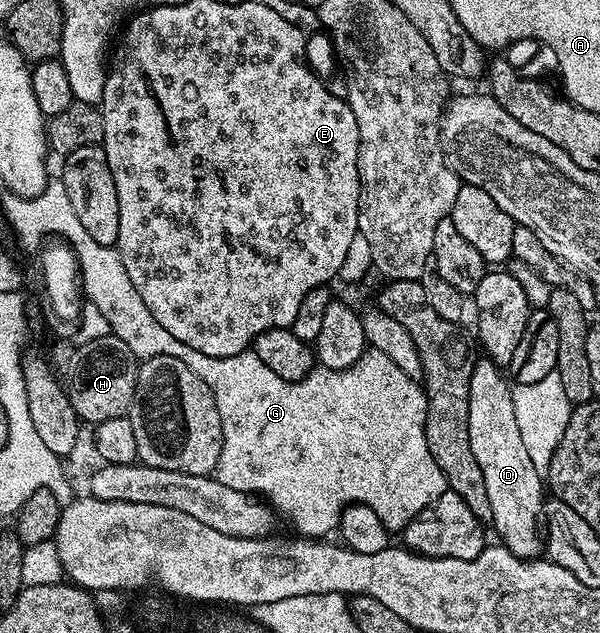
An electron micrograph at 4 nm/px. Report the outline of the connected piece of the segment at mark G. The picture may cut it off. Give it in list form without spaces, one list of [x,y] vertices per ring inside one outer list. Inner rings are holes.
[[[172,339],[171,353],[177,360],[189,364],[189,368],[193,368],[193,372],[197,372],[197,376],[201,376],[201,380],[205,380],[205,384],[209,384],[209,388],[217,400],[217,412],[221,416],[221,432],[223,433],[223,447],[217,467],[219,482],[225,484],[225,488],[237,488],[237,492],[262,496],[280,515],[288,514],[291,517],[292,524],[299,529],[296,531],[311,532],[307,530],[331,529],[334,531],[338,527],[343,510],[347,506],[359,503],[373,508],[389,531],[399,532],[403,527],[408,526],[418,514],[424,513],[432,502],[436,502],[447,491],[447,481],[441,468],[437,468],[437,460],[433,460],[433,456],[429,452],[429,444],[425,436],[428,400],[424,387],[397,368],[393,360],[385,356],[383,352],[372,348],[368,349],[361,356],[361,360],[357,360],[357,364],[344,370],[314,368],[300,382],[290,382],[277,376],[252,352],[244,352],[237,356],[225,356],[224,358],[205,356],[205,352],[197,352],[197,348],[189,348],[189,344],[181,344],[181,340]]]

